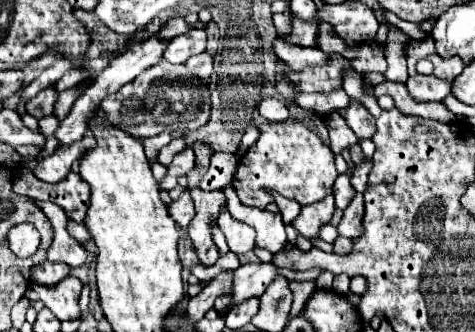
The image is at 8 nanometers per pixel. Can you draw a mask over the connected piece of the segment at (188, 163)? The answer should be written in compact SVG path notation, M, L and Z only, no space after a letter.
M185 147L173 157L173 163L167 167L167 175L161 183L161 189L173 189L181 175L187 175L195 165L195 153L191 147Z

